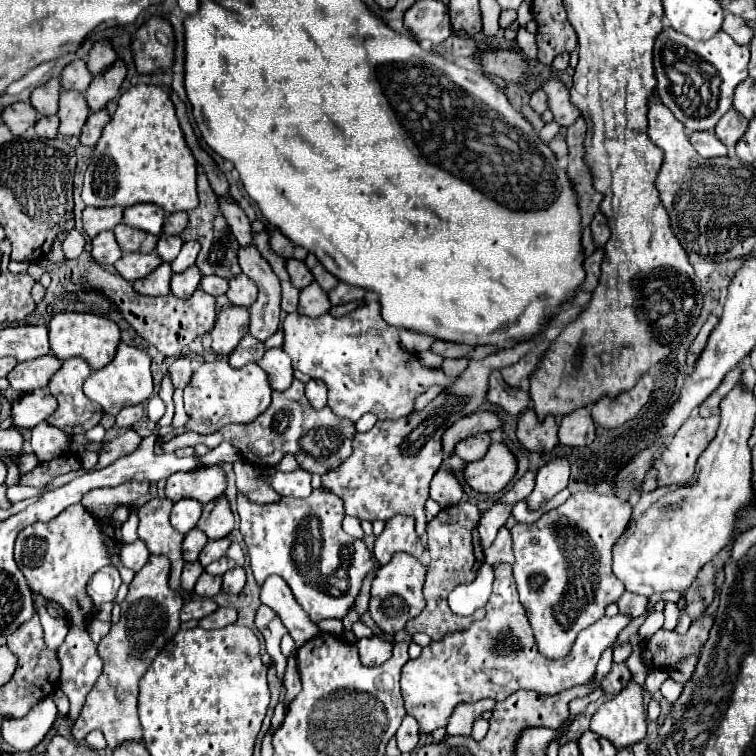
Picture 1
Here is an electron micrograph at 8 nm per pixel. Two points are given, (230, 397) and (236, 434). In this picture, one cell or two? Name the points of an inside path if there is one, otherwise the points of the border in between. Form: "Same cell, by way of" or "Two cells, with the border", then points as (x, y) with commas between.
Two cells, with the border (187, 430), (206, 436), (223, 429), (226, 425), (249, 425), (268, 409), (273, 391)

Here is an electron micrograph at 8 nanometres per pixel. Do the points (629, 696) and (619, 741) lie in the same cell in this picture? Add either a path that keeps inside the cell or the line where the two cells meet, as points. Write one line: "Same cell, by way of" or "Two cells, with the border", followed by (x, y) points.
Same cell, by way of (629, 731)

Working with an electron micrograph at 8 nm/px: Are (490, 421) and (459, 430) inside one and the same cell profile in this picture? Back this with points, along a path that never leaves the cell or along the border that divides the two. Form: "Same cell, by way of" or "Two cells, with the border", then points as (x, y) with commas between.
Same cell, by way of (474, 423)

